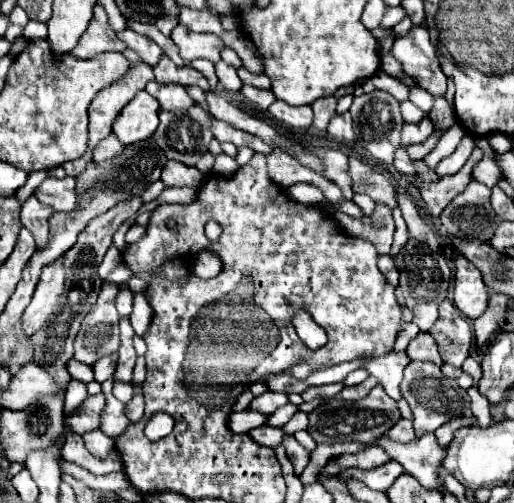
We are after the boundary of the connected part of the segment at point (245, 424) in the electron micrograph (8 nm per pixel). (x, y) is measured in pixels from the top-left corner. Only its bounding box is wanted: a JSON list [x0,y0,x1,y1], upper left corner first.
[230,409,266,433]

